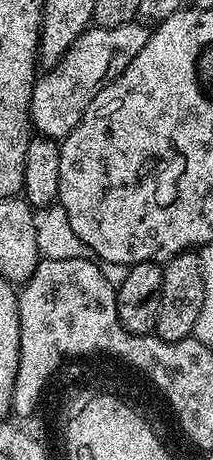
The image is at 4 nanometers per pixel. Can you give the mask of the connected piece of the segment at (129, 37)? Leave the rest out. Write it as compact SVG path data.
M140 22L123 24L122 26L114 26L113 28L97 28L92 26L89 27L87 32L83 32L72 43L70 50L66 50L63 58L45 71L48 72L45 76L44 73L37 75L36 83L32 86L32 97L30 98L30 106L28 107L31 127L39 135L57 142L69 136L74 130L74 126L80 124L82 114L86 110L86 106L90 106L94 94L98 94L98 90L102 90L107 84L118 79L126 70L126 66L130 66L130 62L134 62L138 50L142 50L142 46L146 46L150 32L149 29L146 30L143 26L145 27Z

